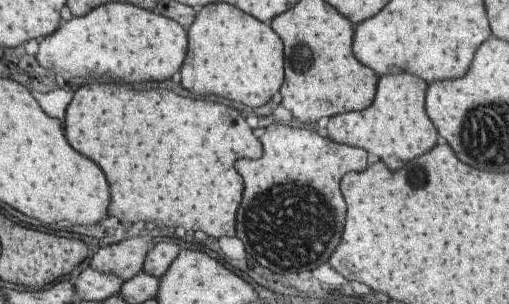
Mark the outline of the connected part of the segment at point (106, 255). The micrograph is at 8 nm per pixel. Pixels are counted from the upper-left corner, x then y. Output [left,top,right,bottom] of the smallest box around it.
[90,236,150,281]

